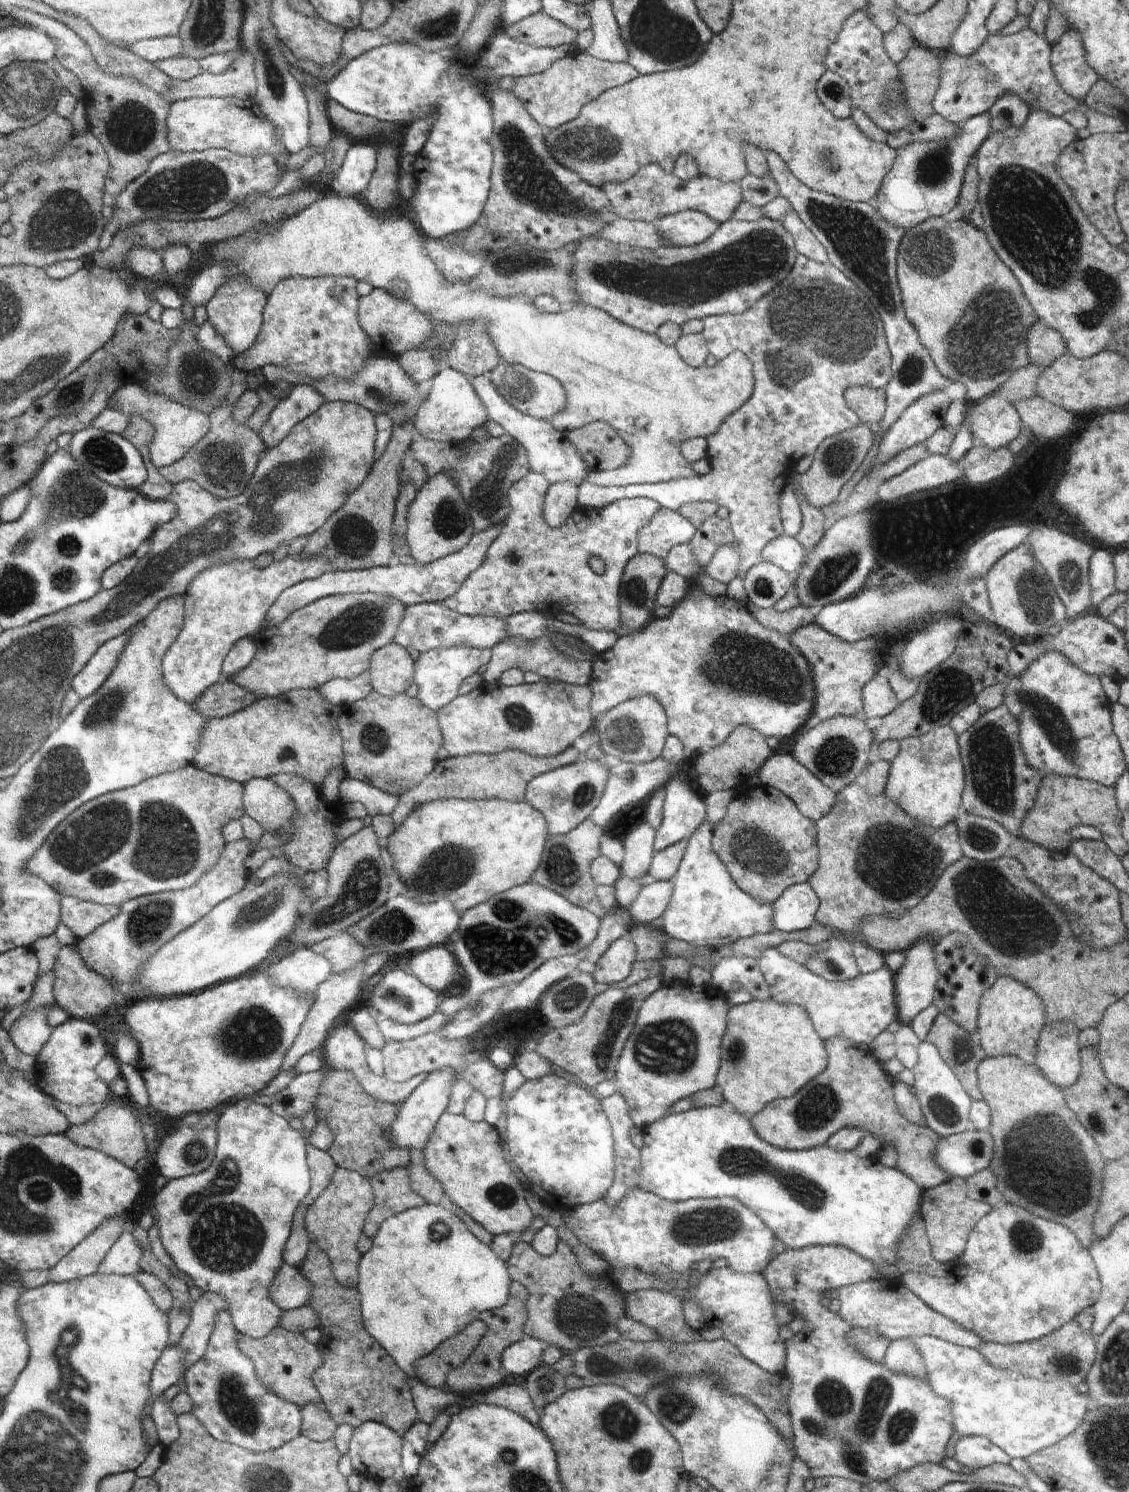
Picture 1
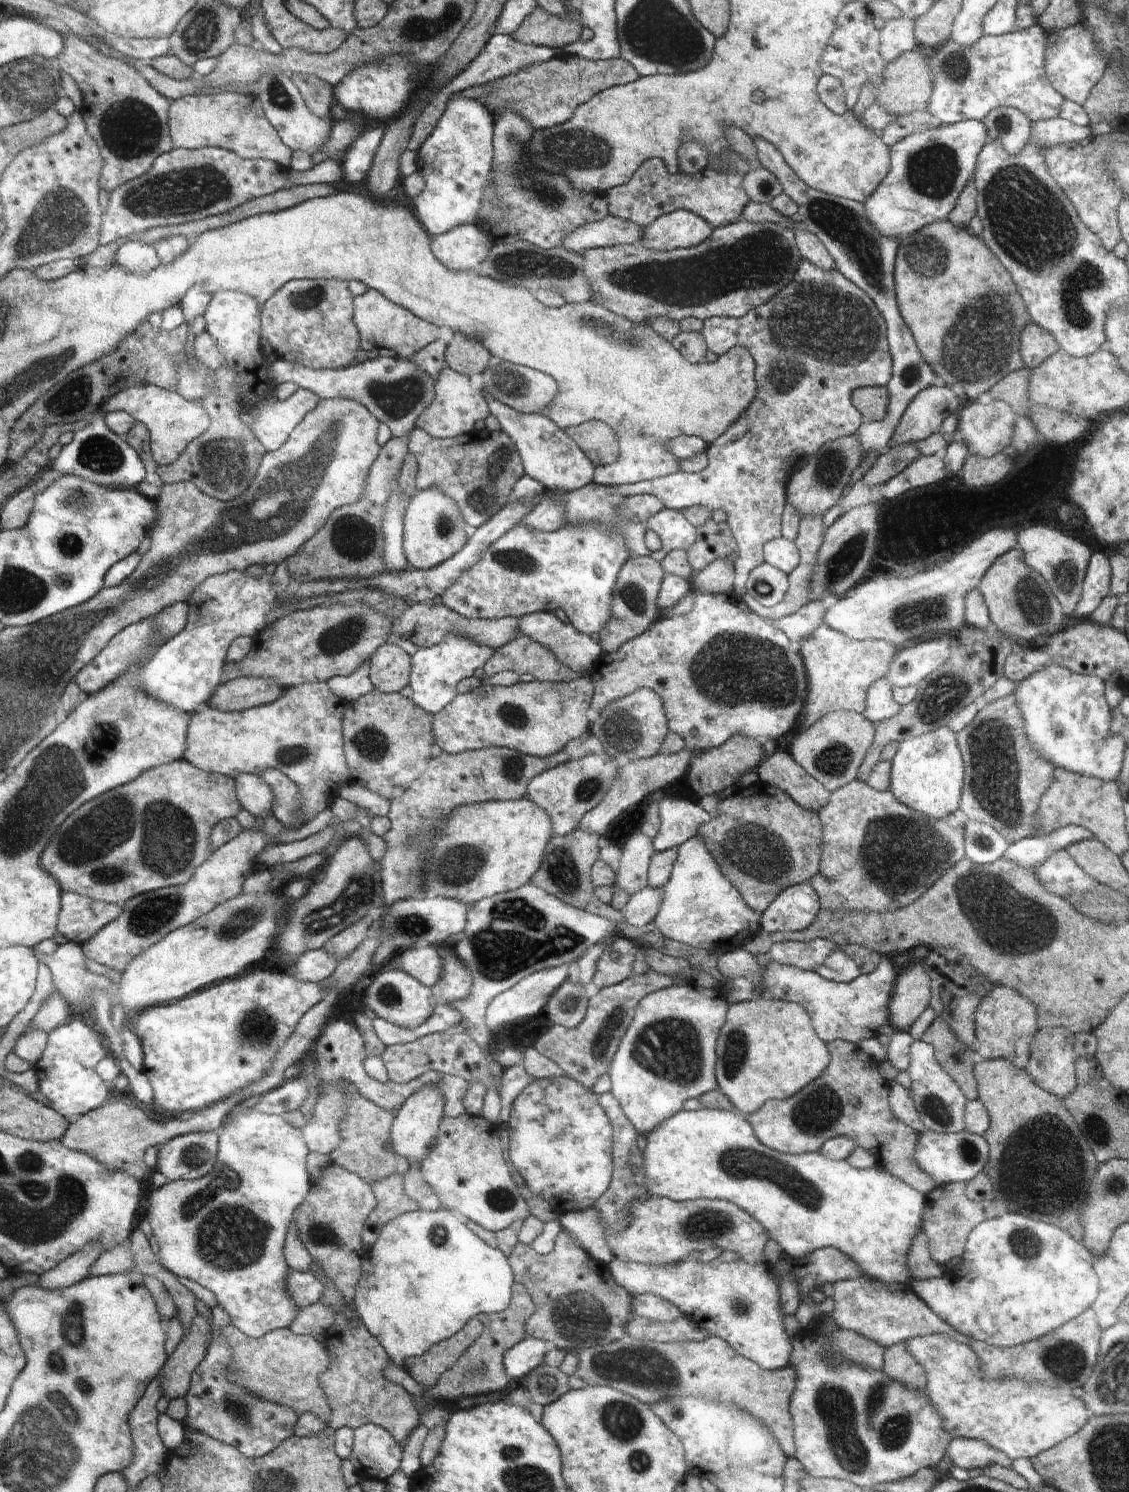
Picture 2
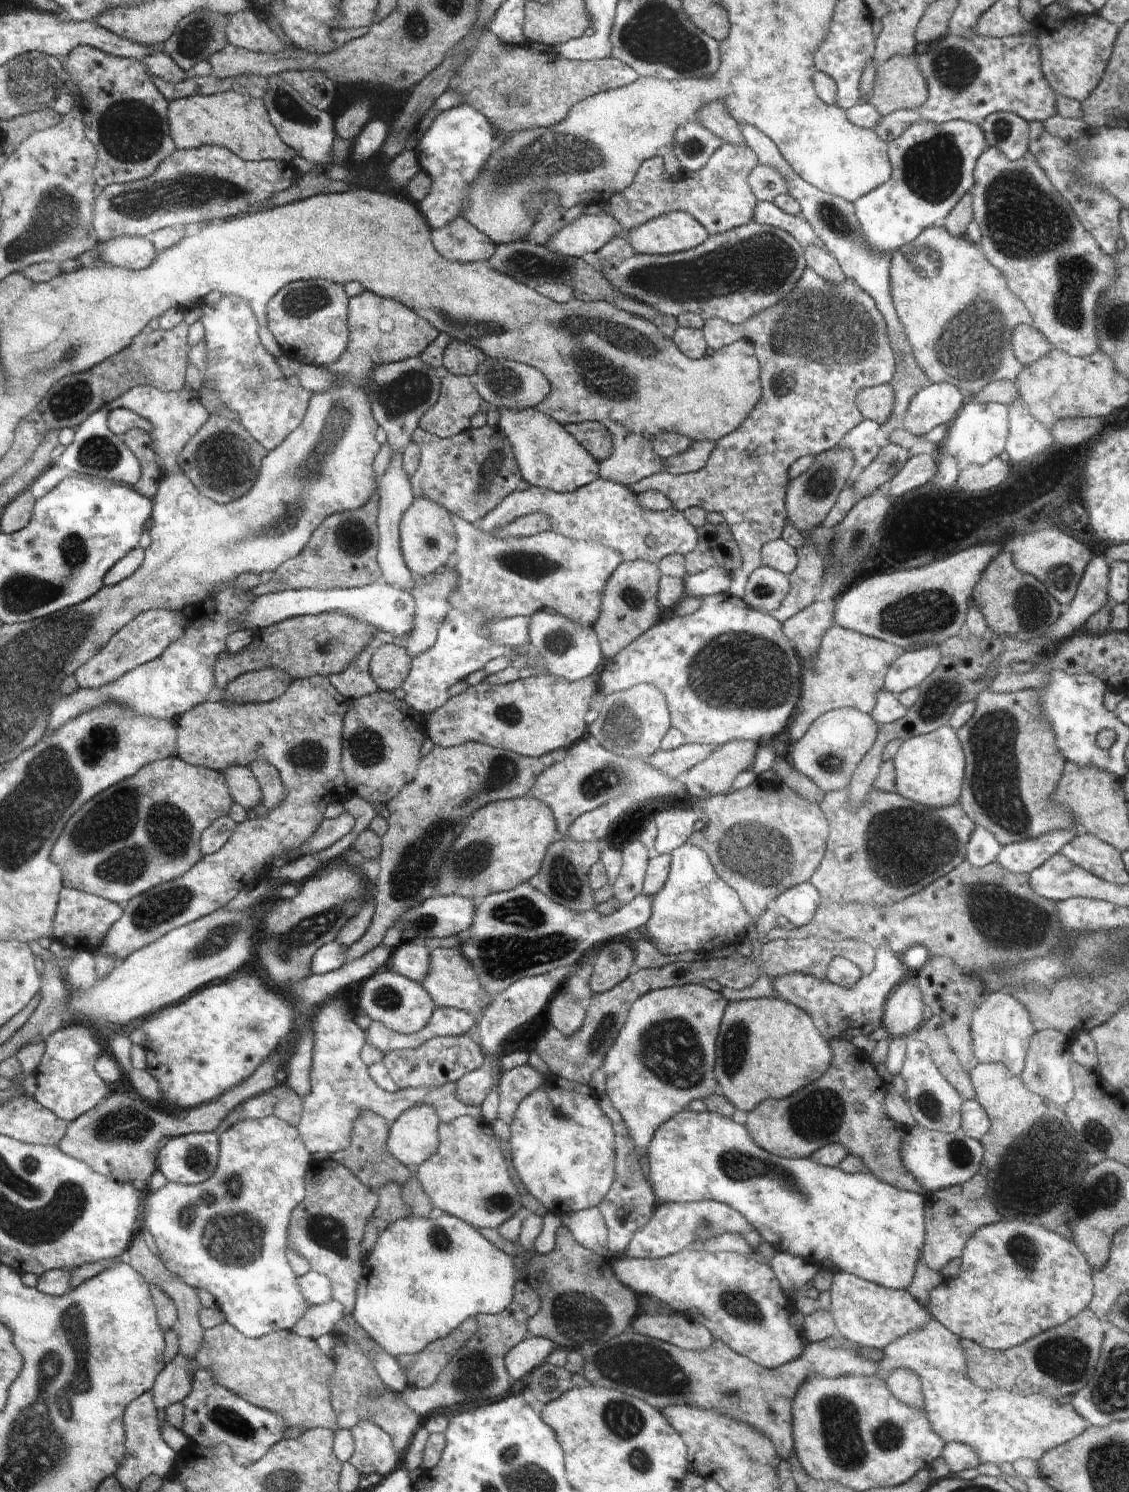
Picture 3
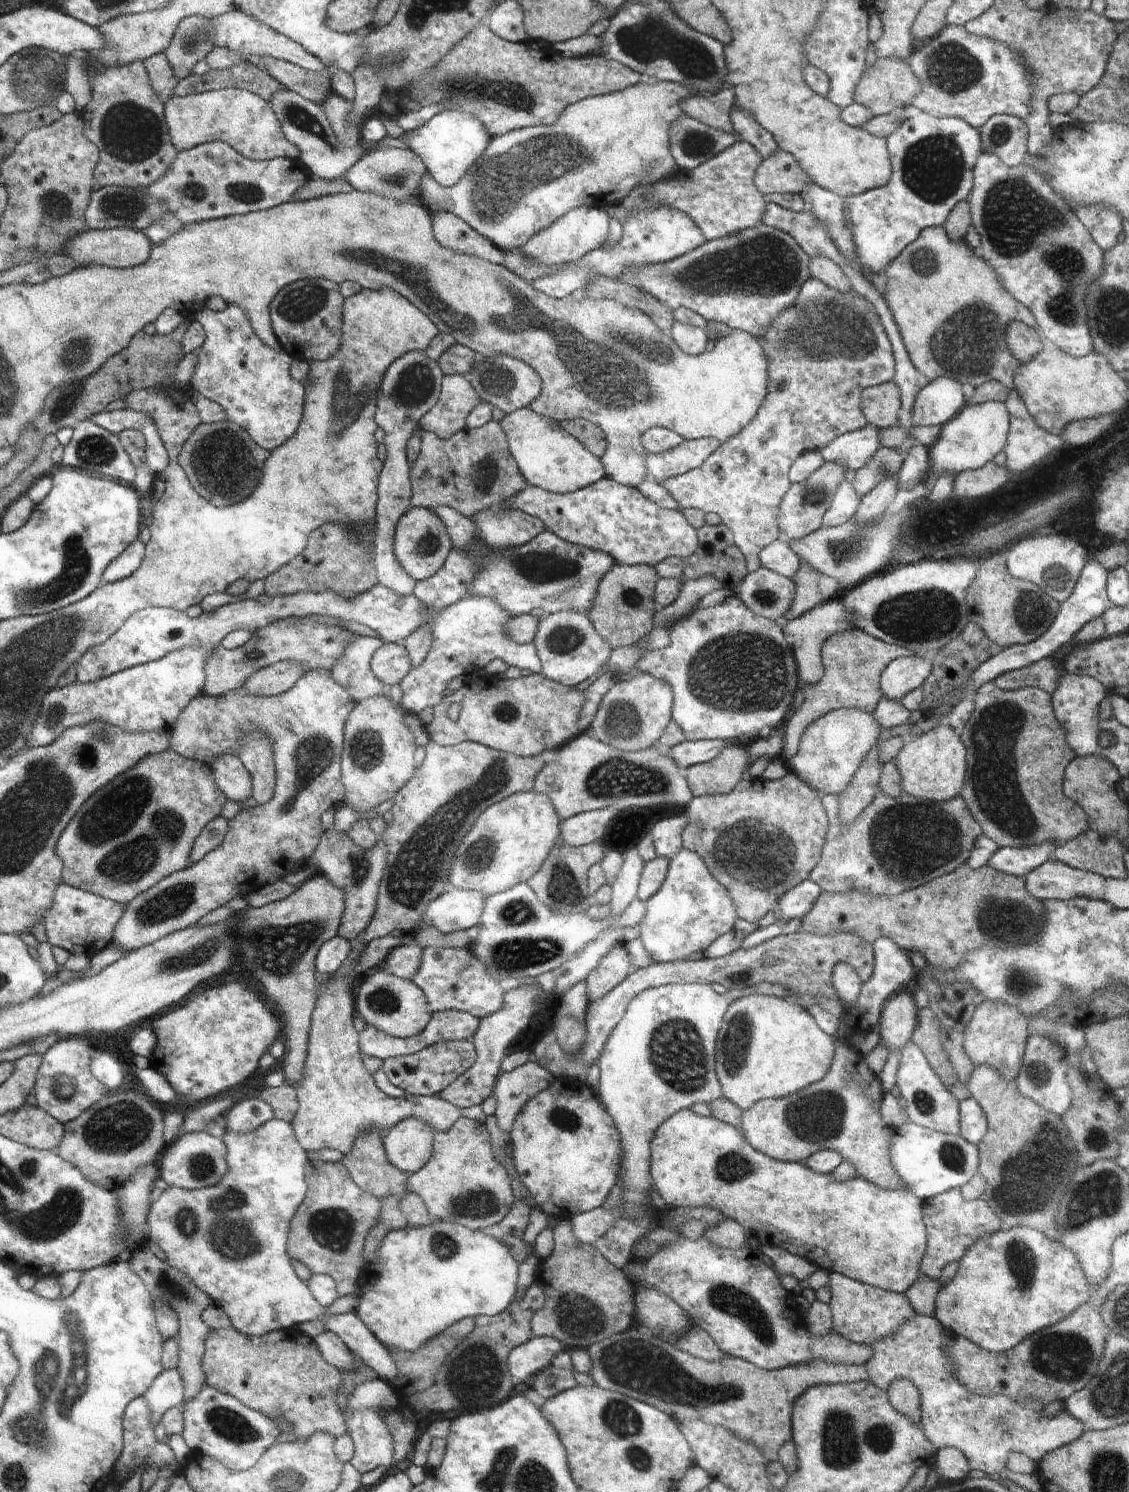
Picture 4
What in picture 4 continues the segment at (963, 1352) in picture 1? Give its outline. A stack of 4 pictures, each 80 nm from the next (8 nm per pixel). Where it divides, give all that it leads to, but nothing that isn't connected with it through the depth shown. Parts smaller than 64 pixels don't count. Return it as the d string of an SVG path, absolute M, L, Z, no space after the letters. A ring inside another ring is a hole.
M916 1314L909 1321L903 1323L897 1331L870 1345L873 1354L865 1364L869 1381L882 1390L886 1391L888 1385L898 1377L910 1379L910 1382L914 1383L921 1396L920 1424L922 1430L937 1450L946 1447L960 1449L965 1454L971 1470L981 1470L988 1475L994 1472L1000 1474L1007 1466L1010 1453L1025 1454L1038 1463L1047 1452L1080 1438L1083 1432L1090 1429L1087 1424L1080 1422L1064 1410L1059 1411L1052 1418L1046 1416L1042 1411L1046 1406L1042 1406L1041 1402L1016 1402L1001 1394L977 1395L968 1390L955 1377L953 1360L945 1349L946 1338L945 1328L936 1317Z

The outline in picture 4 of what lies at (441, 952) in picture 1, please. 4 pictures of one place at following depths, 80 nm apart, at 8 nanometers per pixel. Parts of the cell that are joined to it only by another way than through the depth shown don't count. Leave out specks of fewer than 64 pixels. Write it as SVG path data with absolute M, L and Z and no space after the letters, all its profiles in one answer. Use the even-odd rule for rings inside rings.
M420 945L394 947L385 958L383 968L397 977L410 981L421 965L422 951L423 948Z

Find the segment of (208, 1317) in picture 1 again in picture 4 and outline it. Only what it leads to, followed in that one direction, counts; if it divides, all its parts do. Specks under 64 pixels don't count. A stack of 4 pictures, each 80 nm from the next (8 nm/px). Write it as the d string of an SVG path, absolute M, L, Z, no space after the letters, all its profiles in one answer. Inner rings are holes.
M178 1367L163 1369L143 1396L148 1401L150 1420L155 1427L167 1410L181 1406L185 1400L185 1388Z

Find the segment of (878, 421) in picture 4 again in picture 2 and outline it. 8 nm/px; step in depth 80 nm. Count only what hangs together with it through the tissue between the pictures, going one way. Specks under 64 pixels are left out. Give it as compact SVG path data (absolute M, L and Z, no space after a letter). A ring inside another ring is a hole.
M862 387L853 391L852 405L858 410L863 423L880 421L886 416L888 398L885 387Z

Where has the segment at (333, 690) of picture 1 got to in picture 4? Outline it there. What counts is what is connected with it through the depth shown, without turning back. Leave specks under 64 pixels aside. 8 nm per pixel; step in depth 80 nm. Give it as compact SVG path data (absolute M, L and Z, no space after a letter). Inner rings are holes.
M355 636L345 655L334 665L332 678L346 689L354 702L375 696L388 697L388 688L370 666L374 651L383 644L378 638Z

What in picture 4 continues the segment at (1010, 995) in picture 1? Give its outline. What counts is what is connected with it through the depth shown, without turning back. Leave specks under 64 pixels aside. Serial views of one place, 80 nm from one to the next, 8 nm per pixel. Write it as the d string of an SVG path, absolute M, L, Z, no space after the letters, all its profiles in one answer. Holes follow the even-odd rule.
M984 999L975 1008L967 1024L963 1045L975 1066L991 1066L1007 1083L1010 1083L1015 1080L1021 1069L1029 1037L1028 1029L1029 1019L1019 1011L1019 1008L1002 1001Z

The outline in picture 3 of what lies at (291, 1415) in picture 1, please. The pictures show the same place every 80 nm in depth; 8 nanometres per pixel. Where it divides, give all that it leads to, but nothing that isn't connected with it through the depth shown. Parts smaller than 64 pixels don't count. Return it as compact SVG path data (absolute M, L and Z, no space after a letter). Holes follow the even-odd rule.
M198 1369L191 1380L191 1391L181 1401L184 1405L183 1425L188 1440L204 1446L216 1445L229 1449L235 1461L251 1465L262 1458L272 1446L281 1441L288 1428L285 1420L275 1412L250 1404L246 1399L222 1386L206 1369Z

